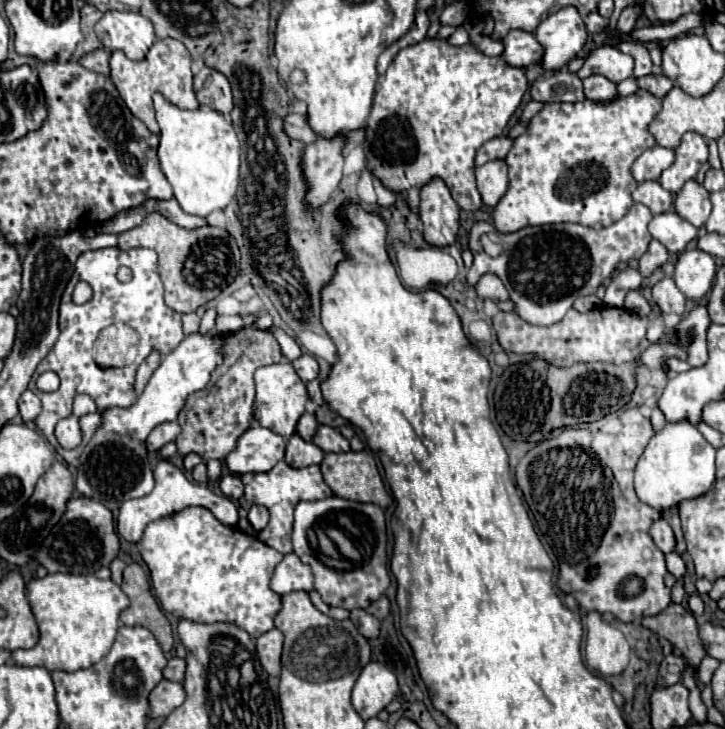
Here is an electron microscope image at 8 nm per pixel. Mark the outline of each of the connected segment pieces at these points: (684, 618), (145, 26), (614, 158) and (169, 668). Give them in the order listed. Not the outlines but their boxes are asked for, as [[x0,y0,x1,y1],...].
[[642,603,706,673],[96,11,156,61],[494,89,662,233],[164,657,186,681]]

